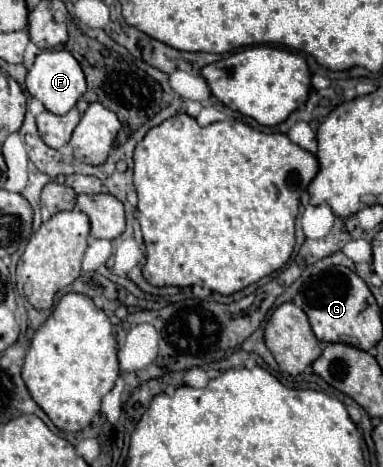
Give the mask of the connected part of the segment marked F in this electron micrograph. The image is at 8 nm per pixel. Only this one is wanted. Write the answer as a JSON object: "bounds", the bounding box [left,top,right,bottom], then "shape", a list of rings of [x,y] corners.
{"bounds":[25,50,86,114],"shape":[[[44,50],[44,52],[40,52],[38,56],[36,56],[36,60],[34,60],[34,66],[27,70],[26,80],[25,80],[25,90],[30,99],[28,99],[28,103],[32,98],[39,100],[45,110],[43,112],[52,112],[52,114],[66,114],[68,110],[72,110],[72,108],[76,108],[76,104],[78,102],[78,98],[86,92],[86,80],[84,80],[84,72],[82,72],[82,68],[80,68],[80,64],[76,62],[76,58],[68,52],[68,50]]]}

